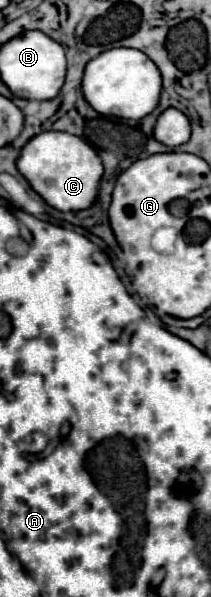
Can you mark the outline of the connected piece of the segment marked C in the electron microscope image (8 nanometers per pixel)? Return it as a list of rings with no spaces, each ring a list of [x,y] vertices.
[[[40,132],[30,138],[20,150],[16,166],[32,190],[38,192],[48,206],[60,212],[88,208],[96,198],[98,182],[104,172],[96,150],[82,138],[68,132]]]

